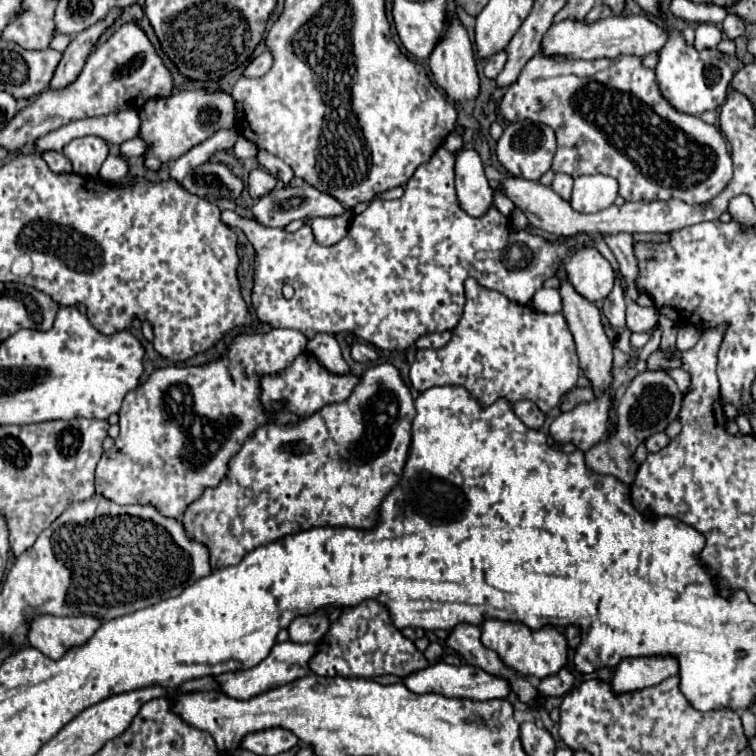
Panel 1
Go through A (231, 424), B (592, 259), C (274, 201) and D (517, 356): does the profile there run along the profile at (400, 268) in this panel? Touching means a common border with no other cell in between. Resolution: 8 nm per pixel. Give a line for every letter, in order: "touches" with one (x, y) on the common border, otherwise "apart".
A: touches (294, 329)
B: touches (565, 259)
C: touches (264, 224)
D: touches (485, 288)

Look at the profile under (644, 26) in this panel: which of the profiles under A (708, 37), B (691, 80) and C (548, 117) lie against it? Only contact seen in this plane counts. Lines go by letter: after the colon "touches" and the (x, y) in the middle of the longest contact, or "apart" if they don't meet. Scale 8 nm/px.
A: apart
B: touches (665, 41)
C: touches (600, 58)

